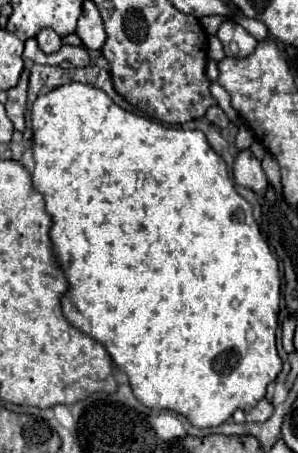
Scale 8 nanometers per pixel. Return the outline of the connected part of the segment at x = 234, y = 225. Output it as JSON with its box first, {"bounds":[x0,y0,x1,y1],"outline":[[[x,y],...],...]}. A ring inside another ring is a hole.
{"bounds":[32,83,282,427],"outline":[[[66,83],[62,87],[56,87],[52,91],[48,91],[46,95],[38,95],[38,99],[34,101],[32,105],[32,131],[34,131],[34,161],[36,161],[36,167],[32,171],[32,181],[34,181],[34,189],[40,191],[44,195],[44,201],[46,201],[46,211],[52,215],[52,229],[50,229],[50,237],[52,237],[52,243],[54,243],[54,251],[56,251],[56,257],[58,257],[58,263],[62,265],[62,269],[66,271],[66,279],[70,283],[70,289],[68,293],[62,297],[62,311],[64,311],[64,317],[70,321],[72,327],[76,327],[78,331],[86,333],[88,337],[100,341],[106,351],[110,353],[112,361],[116,363],[116,367],[120,367],[128,379],[130,379],[130,387],[136,395],[136,399],[140,403],[144,403],[146,407],[154,409],[154,411],[176,411],[180,415],[184,415],[194,427],[214,427],[214,425],[222,425],[226,419],[230,419],[230,415],[236,411],[236,409],[244,409],[244,411],[250,411],[266,393],[266,385],[272,383],[278,373],[282,371],[282,359],[278,357],[276,348],[276,330],[279,327],[278,314],[280,305],[280,271],[278,271],[278,261],[274,259],[274,255],[270,253],[270,247],[266,243],[266,239],[262,237],[260,229],[258,229],[258,223],[254,221],[252,223],[252,205],[240,197],[228,177],[228,171],[226,171],[226,163],[222,161],[222,157],[218,153],[214,153],[214,149],[208,145],[206,141],[206,135],[202,131],[184,131],[181,127],[166,126],[158,121],[152,121],[148,117],[142,115],[136,115],[136,113],[128,113],[124,111],[122,107],[114,105],[114,101],[100,89],[92,87],[92,85],[84,85],[84,83]]]}

